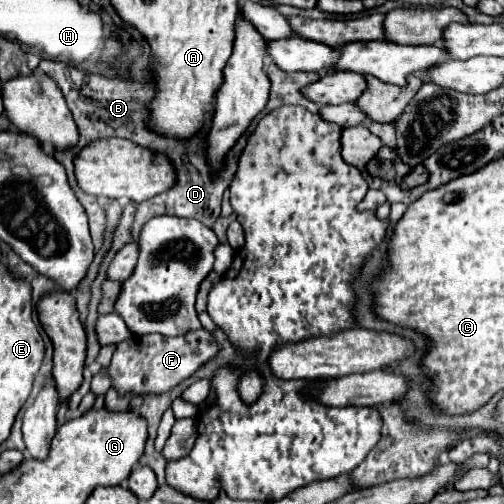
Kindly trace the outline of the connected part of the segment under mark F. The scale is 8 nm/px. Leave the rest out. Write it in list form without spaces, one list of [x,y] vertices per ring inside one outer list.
[[[206,328],[200,330],[192,330],[186,332],[182,336],[174,336],[174,338],[166,338],[166,336],[158,336],[158,334],[150,334],[150,336],[132,336],[130,340],[124,340],[122,344],[116,344],[116,350],[112,354],[110,364],[106,366],[106,374],[112,380],[112,388],[124,396],[124,394],[134,394],[134,396],[146,396],[146,394],[164,394],[174,390],[180,382],[184,382],[186,378],[190,378],[198,368],[202,368],[206,362],[210,362],[220,350],[220,344],[216,342],[214,334],[208,332]]]

